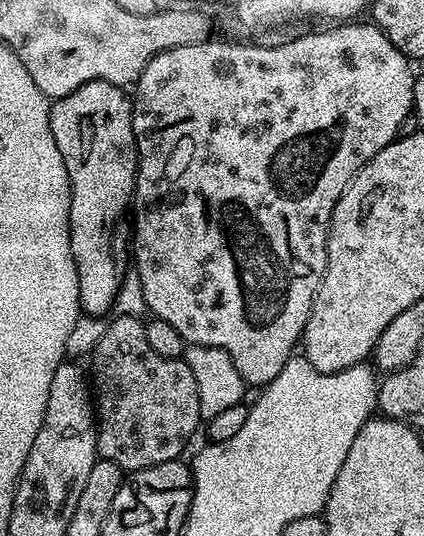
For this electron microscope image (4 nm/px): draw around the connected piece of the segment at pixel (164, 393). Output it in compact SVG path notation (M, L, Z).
M116 314L113 319L112 323L109 321L105 325L102 340L98 340L90 355L90 386L94 391L94 413L98 419L96 453L101 459L118 464L126 472L177 461L192 433L202 426L194 372L190 372L188 363L181 359L158 356L158 352L150 348L150 340L146 340L146 325L137 315Z

